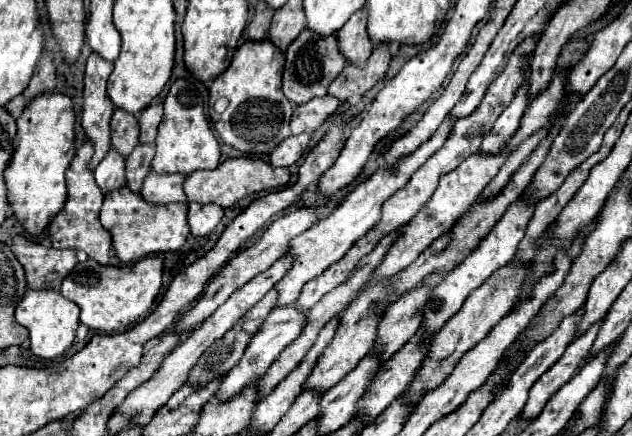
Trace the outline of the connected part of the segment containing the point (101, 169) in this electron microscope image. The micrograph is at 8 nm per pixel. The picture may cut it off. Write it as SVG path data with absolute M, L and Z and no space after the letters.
M110 149L108 155L96 167L94 179L96 179L96 183L98 183L98 187L102 189L104 195L108 195L110 191L116 191L116 189L124 187L126 185L124 157L116 149Z

